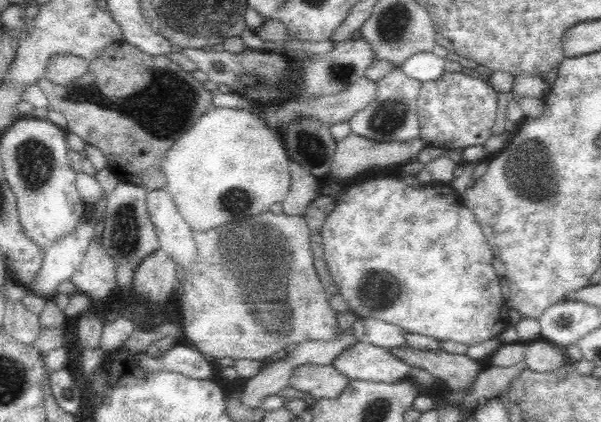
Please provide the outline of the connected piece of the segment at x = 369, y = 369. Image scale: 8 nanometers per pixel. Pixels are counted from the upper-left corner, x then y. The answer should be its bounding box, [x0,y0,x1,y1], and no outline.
[332,340,411,383]

